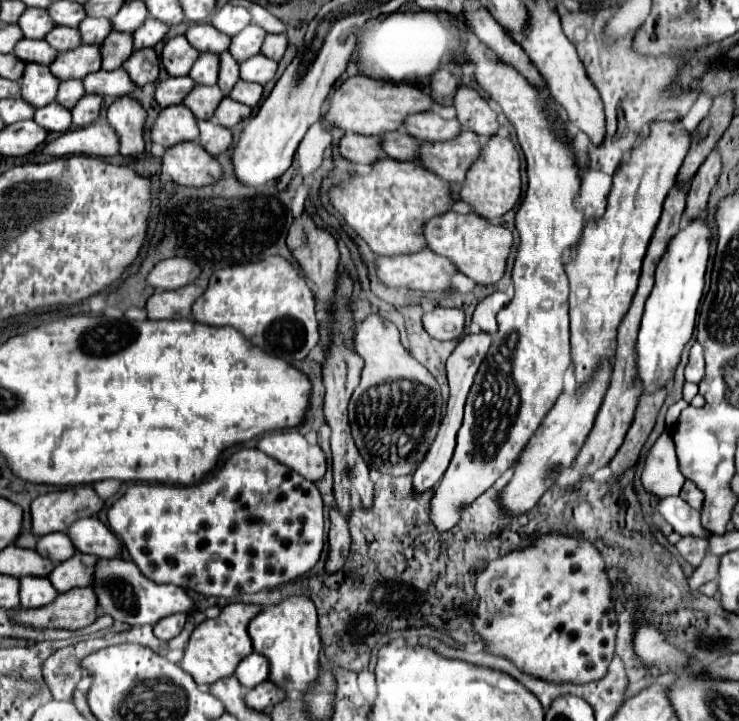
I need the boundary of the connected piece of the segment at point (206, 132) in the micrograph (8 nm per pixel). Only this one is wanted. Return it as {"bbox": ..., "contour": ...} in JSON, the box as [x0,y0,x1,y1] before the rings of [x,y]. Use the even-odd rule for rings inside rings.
{"bbox":[198,120,232,156],"contour":[[[200,120],[198,122],[200,128],[200,146],[212,154],[218,156],[220,152],[230,150],[232,146],[232,132],[220,124],[214,124],[212,120]]]}

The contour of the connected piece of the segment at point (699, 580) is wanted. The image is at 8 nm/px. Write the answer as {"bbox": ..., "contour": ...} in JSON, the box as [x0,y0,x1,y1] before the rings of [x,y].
{"bbox":[690,554,720,590],"contour":[[[712,554],[706,556],[704,562],[702,562],[702,564],[694,570],[694,574],[690,576],[690,586],[692,586],[692,590],[698,590],[702,584],[716,580],[716,578],[718,578],[718,566],[720,566],[720,558],[712,558]]]}

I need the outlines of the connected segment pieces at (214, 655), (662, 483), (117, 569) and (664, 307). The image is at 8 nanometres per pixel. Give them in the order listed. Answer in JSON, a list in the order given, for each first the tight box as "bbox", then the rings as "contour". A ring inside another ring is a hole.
[{"bbox":[180,602,260,686],"contour":[[[234,602],[228,604],[218,620],[204,620],[200,626],[190,636],[190,642],[184,650],[184,658],[180,662],[182,670],[186,670],[196,684],[200,686],[210,686],[220,678],[232,676],[236,666],[240,664],[242,658],[252,654],[252,640],[248,636],[248,622],[254,618],[254,614],[260,614],[258,604],[244,604],[244,602]]]},{"bbox":[642,432,684,498],"contour":[[[662,432],[662,436],[652,446],[644,464],[642,484],[648,492],[660,498],[680,494],[684,486],[684,476],[678,470],[678,458],[670,432]]]},{"bbox":[92,560,196,626],"contour":[[[100,560],[96,564],[96,578],[92,590],[98,596],[98,604],[104,614],[110,614],[118,622],[126,622],[130,626],[142,624],[156,624],[160,618],[168,614],[192,614],[196,610],[194,600],[186,594],[184,588],[174,584],[158,584],[148,578],[136,568],[134,562],[128,560]]]},{"bbox":[636,218,712,392],"contour":[[[694,218],[692,222],[682,224],[680,232],[672,238],[668,250],[662,254],[656,266],[656,284],[646,300],[646,310],[636,344],[638,374],[644,382],[646,392],[654,392],[674,378],[680,354],[694,334],[696,312],[704,290],[704,272],[710,256],[710,238],[712,230],[704,218]]]}]

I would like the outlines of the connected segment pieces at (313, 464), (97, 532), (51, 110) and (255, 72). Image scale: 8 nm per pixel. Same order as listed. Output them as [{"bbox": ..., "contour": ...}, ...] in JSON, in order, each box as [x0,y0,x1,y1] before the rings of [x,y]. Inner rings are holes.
[{"bbox":[258,430,328,482],"contour":[[[296,430],[264,434],[258,442],[258,450],[284,466],[290,466],[310,482],[322,480],[328,468],[322,448],[318,444],[308,444],[308,440]]]},{"bbox":[68,516,122,558],"contour":[[[96,516],[80,518],[68,528],[76,550],[102,558],[122,558],[122,544]]]},{"bbox":[34,102,72,132],"contour":[[[52,102],[44,108],[38,108],[34,114],[34,120],[42,128],[46,128],[48,132],[66,132],[72,126],[70,110],[60,106],[58,102]]]},{"bbox":[240,54,278,84],"contour":[[[256,54],[250,60],[240,64],[240,76],[246,82],[258,82],[258,84],[266,84],[268,80],[274,78],[278,68],[278,62],[266,58],[264,54]]]}]

